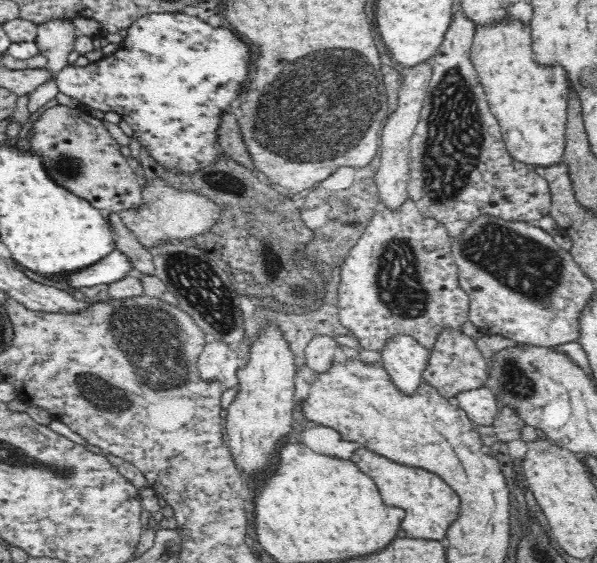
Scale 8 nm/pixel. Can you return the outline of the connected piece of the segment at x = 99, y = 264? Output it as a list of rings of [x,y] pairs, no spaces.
[[[115,249],[105,258],[86,266],[81,270],[71,271],[61,276],[51,276],[51,282],[69,284],[75,288],[81,286],[97,286],[117,282],[135,270],[132,262],[120,250]]]

